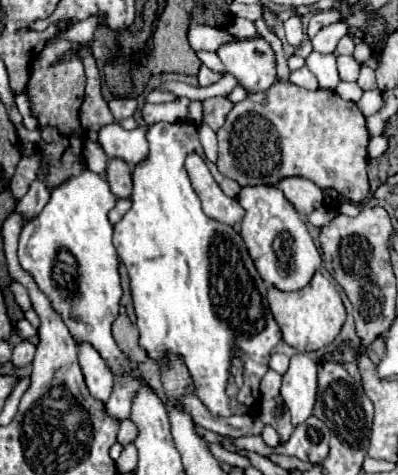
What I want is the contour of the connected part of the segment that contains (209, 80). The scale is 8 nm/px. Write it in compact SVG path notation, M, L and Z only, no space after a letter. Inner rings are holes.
M202 64L202 66L200 66L200 72L198 72L198 84L200 84L200 86L210 86L210 84L214 84L220 76L222 76L222 74L216 74L216 72L212 72L210 68L206 68L206 66Z

